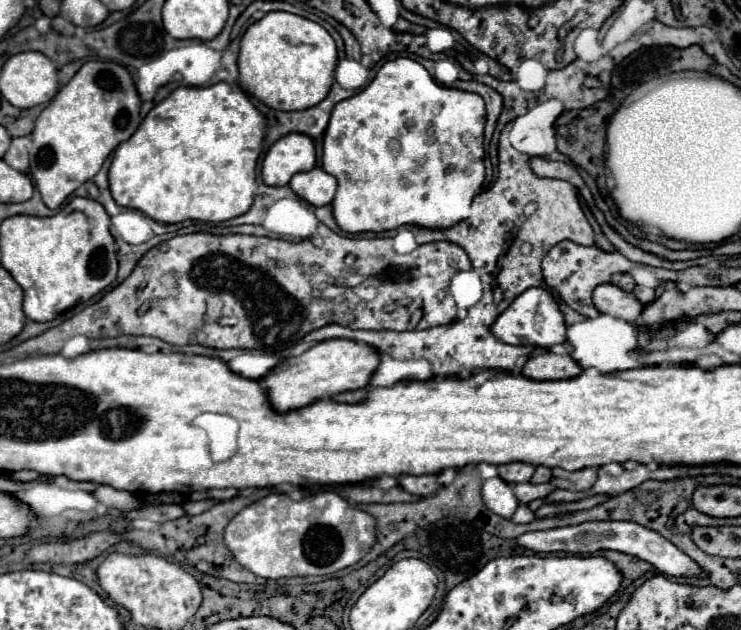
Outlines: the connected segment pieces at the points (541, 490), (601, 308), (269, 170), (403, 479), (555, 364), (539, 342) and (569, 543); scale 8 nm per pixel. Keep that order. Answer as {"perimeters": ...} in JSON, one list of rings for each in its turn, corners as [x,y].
{"perimeters":[[[[526,482],[526,484],[516,484],[514,486],[514,496],[522,504],[528,504],[528,502],[532,502],[536,498],[546,498],[550,492],[552,492],[552,484],[532,484],[532,482]]],[[[614,284],[598,286],[594,290],[592,300],[594,300],[594,306],[598,308],[598,312],[610,314],[610,316],[626,320],[626,322],[636,322],[644,310],[644,304],[632,292],[624,292],[622,288],[618,288]]],[[[292,132],[276,140],[264,156],[262,178],[264,184],[282,186],[288,184],[296,172],[306,172],[316,166],[316,150],[310,136]]],[[[406,474],[406,476],[400,476],[400,486],[406,492],[422,496],[422,498],[432,496],[440,488],[440,484],[438,484],[434,474],[424,474],[424,476],[410,476],[410,474]]],[[[550,350],[542,354],[534,354],[522,368],[522,374],[532,380],[562,380],[574,378],[582,372],[582,368],[566,354],[552,354]]],[[[530,288],[522,292],[490,326],[492,334],[504,344],[526,344],[536,348],[550,348],[554,344],[562,344],[566,340],[564,316],[558,310],[558,304],[544,288]]],[[[582,522],[578,526],[564,526],[564,528],[552,528],[552,530],[544,530],[544,532],[526,532],[518,538],[518,544],[524,548],[532,549],[535,553],[557,553],[565,552],[568,554],[594,554],[600,550],[614,550],[624,552],[624,554],[632,554],[640,560],[650,562],[656,570],[668,574],[668,576],[694,576],[694,574],[702,574],[702,568],[698,568],[698,564],[694,564],[684,552],[680,552],[678,548],[674,548],[674,544],[670,544],[666,538],[662,538],[658,532],[648,530],[646,526],[634,524],[634,522]]]]}

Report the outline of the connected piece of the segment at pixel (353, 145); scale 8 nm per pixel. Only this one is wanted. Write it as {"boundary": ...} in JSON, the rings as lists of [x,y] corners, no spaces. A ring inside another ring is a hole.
{"boundary":[[[396,58],[396,60],[386,62],[378,70],[376,78],[360,94],[346,98],[334,106],[326,134],[324,134],[322,168],[328,174],[336,176],[336,180],[338,180],[338,192],[332,200],[334,218],[336,218],[338,226],[344,232],[356,234],[356,232],[386,232],[386,230],[394,230],[402,224],[416,224],[416,226],[424,226],[424,228],[450,228],[458,220],[466,220],[470,216],[470,202],[480,192],[482,182],[484,182],[484,144],[482,144],[484,142],[484,122],[486,122],[484,100],[478,94],[436,84],[432,80],[432,76],[428,74],[428,70],[412,58]]]}

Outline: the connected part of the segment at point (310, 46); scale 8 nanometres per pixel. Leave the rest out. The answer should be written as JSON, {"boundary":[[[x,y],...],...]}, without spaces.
{"boundary":[[[268,12],[242,36],[239,85],[274,110],[306,110],[326,98],[334,82],[336,62],[334,38],[320,24],[290,12]]]}

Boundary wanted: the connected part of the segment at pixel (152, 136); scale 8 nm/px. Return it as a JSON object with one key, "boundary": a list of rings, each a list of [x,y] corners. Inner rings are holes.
{"boundary":[[[228,82],[200,88],[180,86],[146,114],[130,140],[116,148],[108,174],[110,192],[120,206],[140,210],[162,224],[184,220],[224,222],[236,218],[248,212],[254,202],[256,162],[262,152],[264,134],[266,120],[242,90],[232,88]]]}

